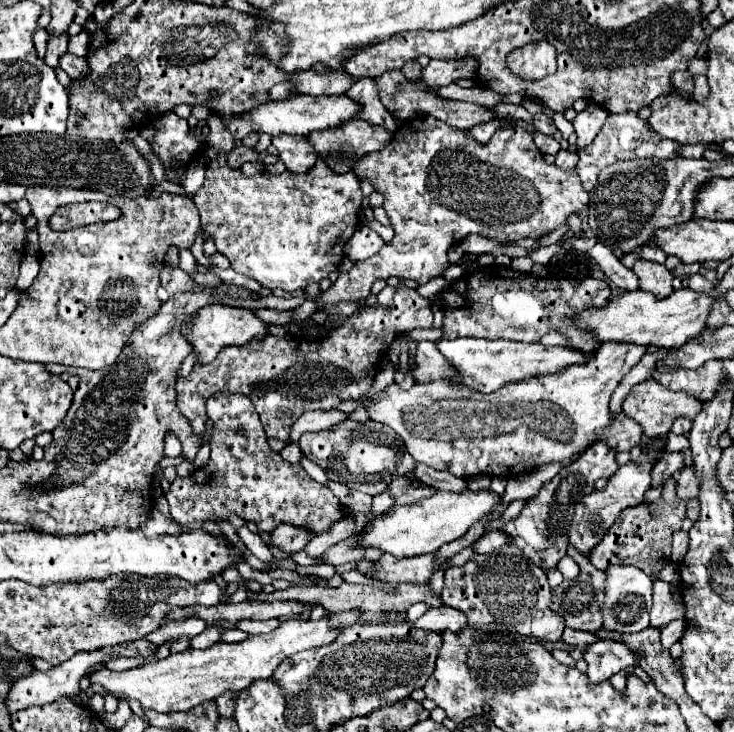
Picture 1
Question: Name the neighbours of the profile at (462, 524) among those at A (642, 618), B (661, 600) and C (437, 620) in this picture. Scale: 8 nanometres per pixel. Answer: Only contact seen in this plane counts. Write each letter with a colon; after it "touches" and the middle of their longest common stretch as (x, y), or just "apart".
A: apart
B: apart
C: apart

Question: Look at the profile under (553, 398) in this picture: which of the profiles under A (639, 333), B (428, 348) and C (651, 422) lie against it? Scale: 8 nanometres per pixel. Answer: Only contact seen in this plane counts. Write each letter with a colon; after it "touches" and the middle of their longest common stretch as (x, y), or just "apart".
A: touches (624, 342)
B: touches (433, 381)
C: touches (634, 421)

